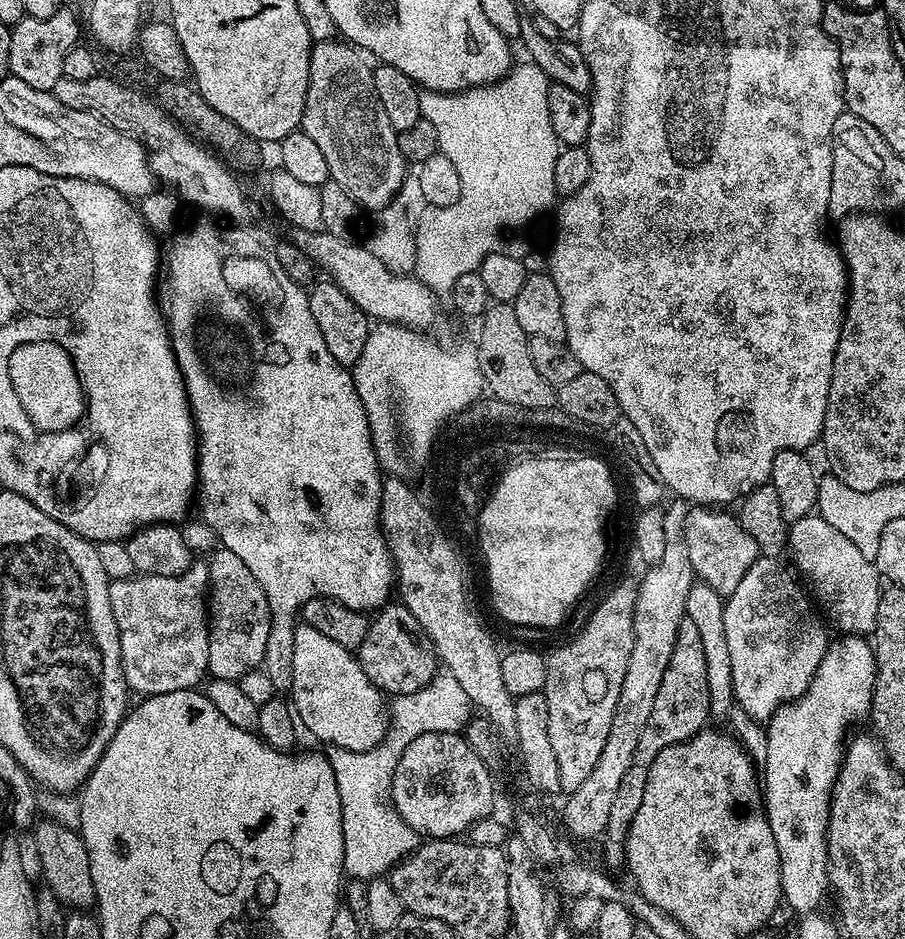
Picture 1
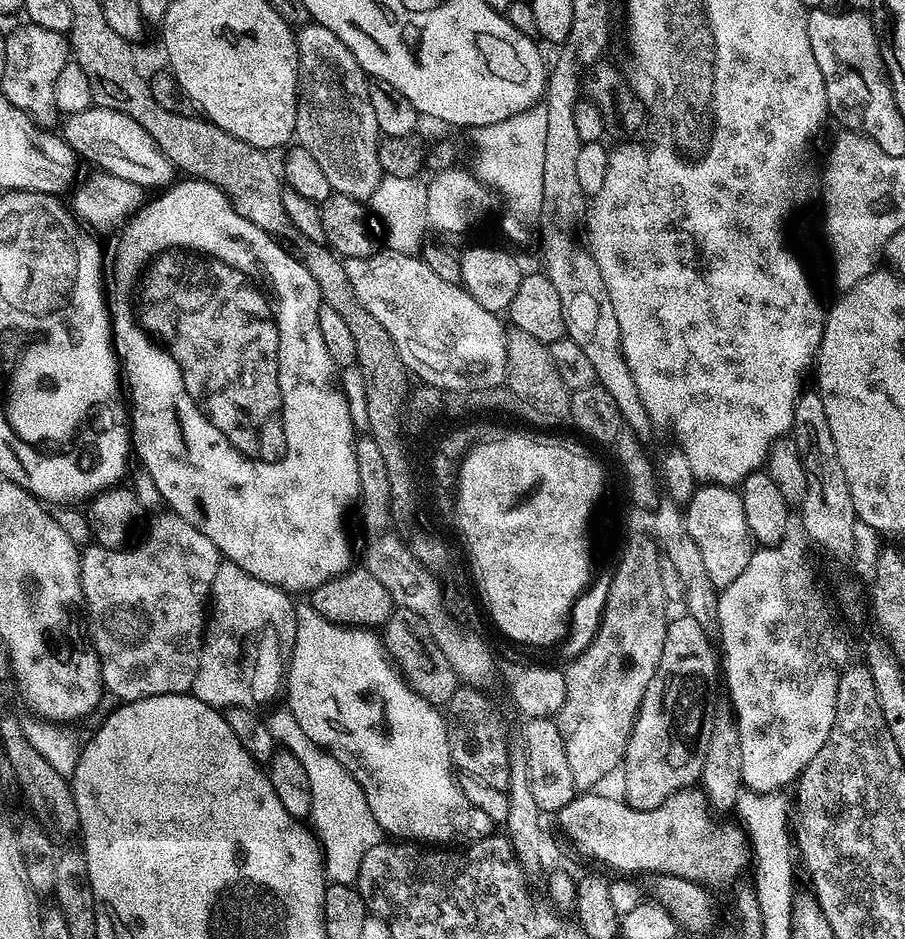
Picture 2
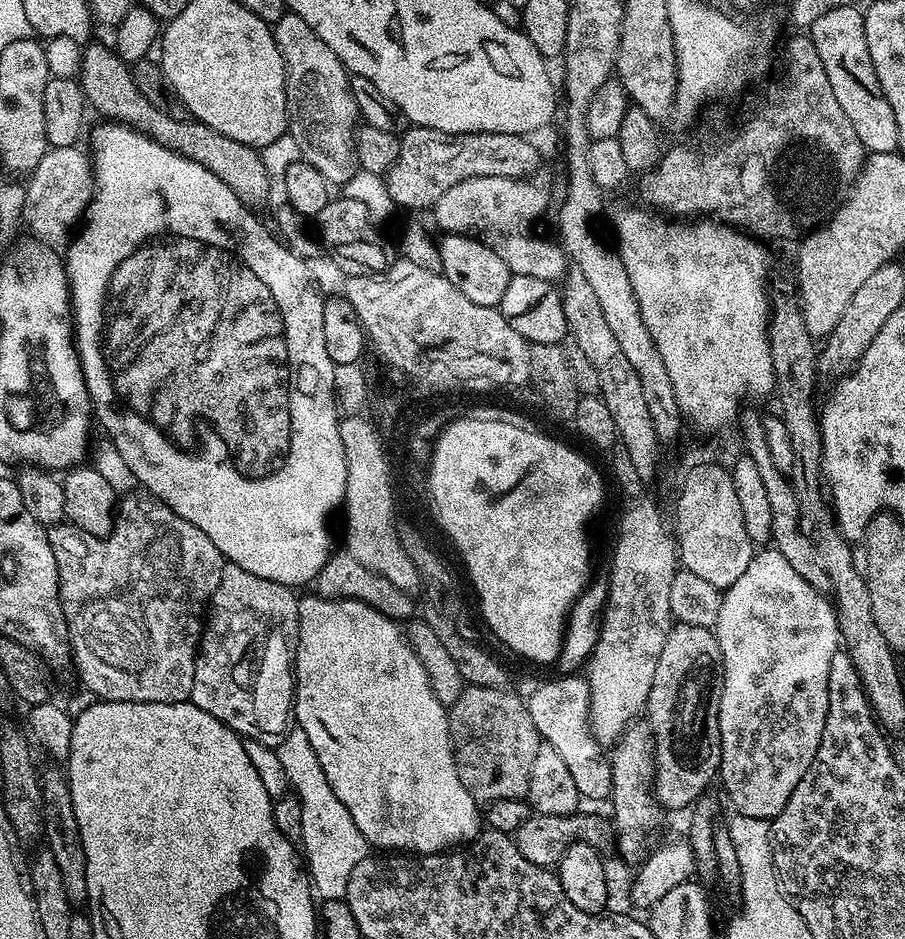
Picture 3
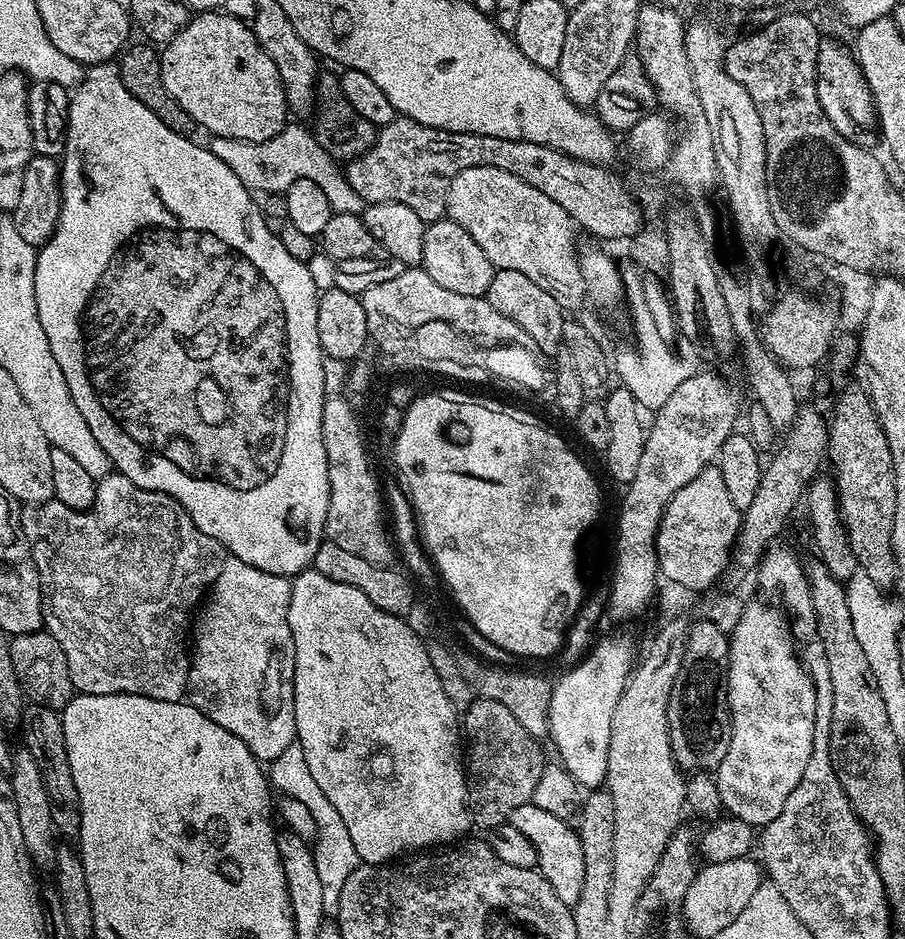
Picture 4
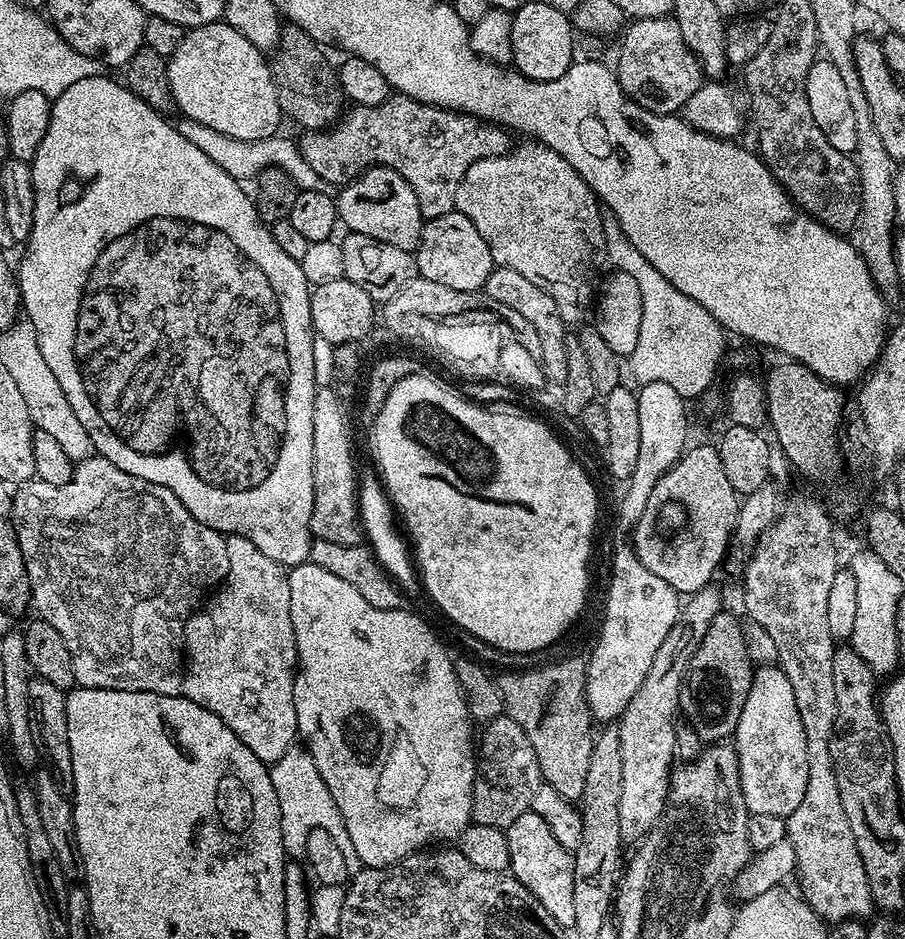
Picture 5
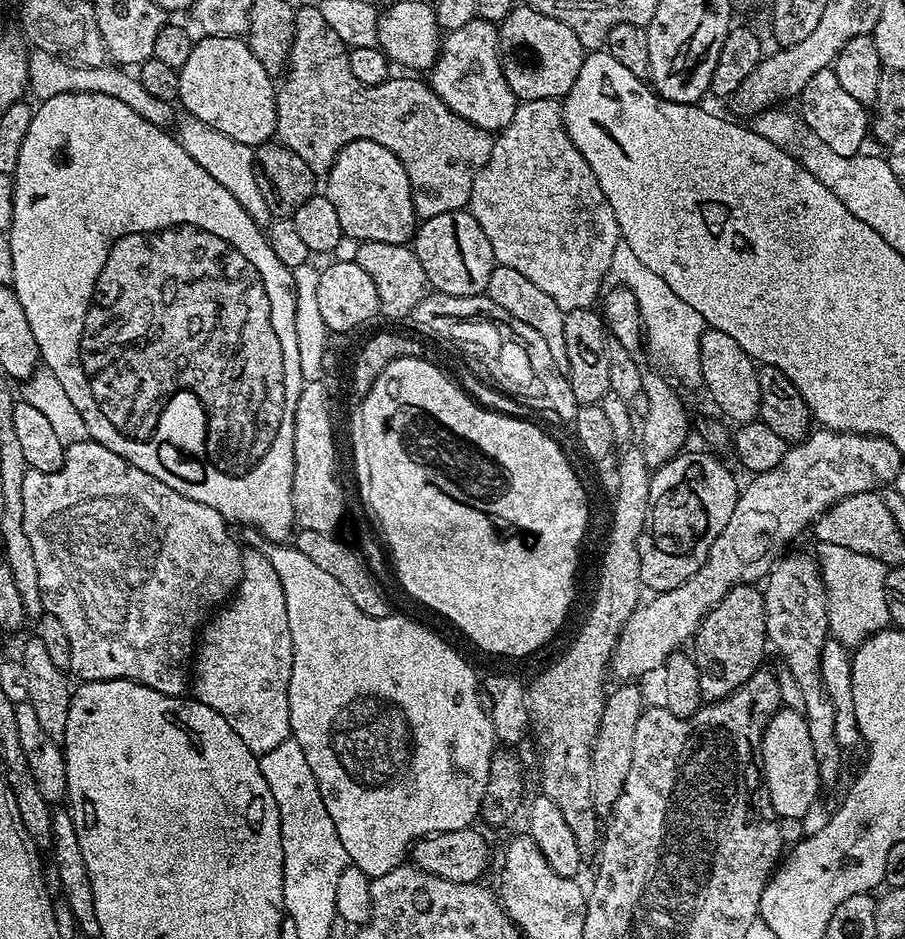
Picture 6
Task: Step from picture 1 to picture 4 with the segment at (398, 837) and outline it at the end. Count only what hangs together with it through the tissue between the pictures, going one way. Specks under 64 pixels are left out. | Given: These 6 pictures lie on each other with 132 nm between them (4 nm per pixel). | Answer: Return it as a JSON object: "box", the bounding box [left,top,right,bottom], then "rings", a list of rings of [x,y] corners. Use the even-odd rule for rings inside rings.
{"box":[266,743,361,914],"rings":[[[300,743],[286,746],[278,758],[274,758],[267,765],[266,775],[271,787],[277,793],[294,798],[314,814],[316,823],[316,838],[312,853],[314,862],[318,866],[318,878],[322,882],[322,906],[325,913],[335,914],[338,910],[338,898],[342,894],[342,886],[346,886],[346,878],[354,874],[354,870],[361,865],[358,858],[358,850],[354,850],[354,842],[350,842],[350,833],[346,831],[346,826],[342,823],[342,818],[334,806],[330,806],[330,798],[322,794],[318,782],[314,782],[310,774],[310,766],[306,766],[306,754],[302,754]]]}

